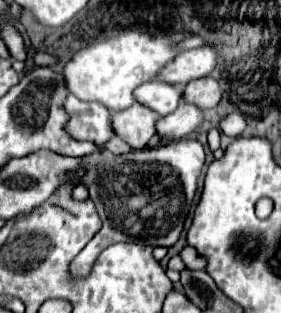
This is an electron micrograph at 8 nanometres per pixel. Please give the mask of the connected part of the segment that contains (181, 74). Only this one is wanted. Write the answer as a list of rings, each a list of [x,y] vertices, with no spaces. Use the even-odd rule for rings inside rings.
[[[211,45],[183,51],[169,65],[165,65],[159,79],[177,81],[177,85],[187,85],[189,81],[209,77],[217,65],[217,57],[219,51]]]

